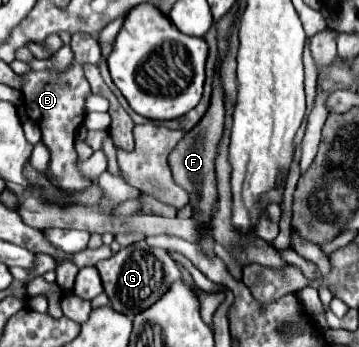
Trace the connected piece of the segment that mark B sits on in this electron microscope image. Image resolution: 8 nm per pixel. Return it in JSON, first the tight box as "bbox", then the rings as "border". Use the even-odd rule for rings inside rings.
{"bbox":[23,36,101,192],"border":[[[73,36],[71,48],[75,54],[75,62],[69,68],[69,72],[57,74],[57,72],[29,72],[23,74],[23,98],[25,108],[29,112],[29,118],[37,122],[37,126],[43,132],[43,144],[47,146],[51,158],[49,158],[49,172],[59,178],[51,178],[51,184],[69,190],[69,192],[81,192],[93,182],[89,178],[73,178],[77,176],[77,152],[75,152],[75,132],[79,124],[85,118],[85,98],[91,92],[87,78],[83,76],[81,64],[99,64],[101,60],[101,48],[93,36]]]}

